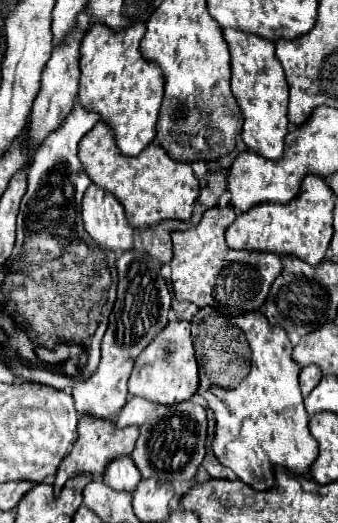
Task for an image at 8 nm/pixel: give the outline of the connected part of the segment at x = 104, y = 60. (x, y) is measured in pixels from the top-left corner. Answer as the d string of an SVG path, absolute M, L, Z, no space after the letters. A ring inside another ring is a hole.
M95 21L89 31L83 37L81 43L81 79L79 79L79 95L77 101L95 113L101 115L101 119L115 131L117 147L123 155L137 155L143 151L153 139L155 139L155 123L163 99L163 73L159 65L145 59L139 51L139 41L145 33L145 25L131 25L121 31L113 31L103 21Z

